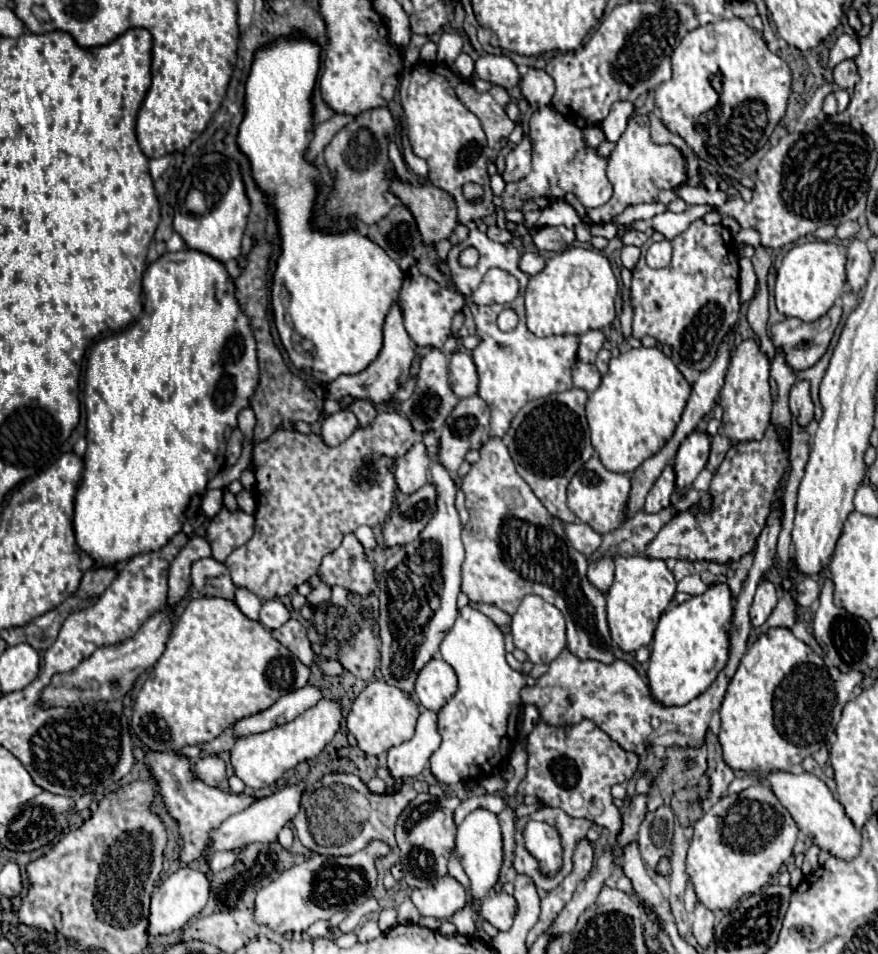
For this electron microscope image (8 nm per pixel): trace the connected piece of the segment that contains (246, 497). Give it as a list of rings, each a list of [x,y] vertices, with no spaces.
[[[243,490],[243,492],[239,494],[239,506],[241,506],[243,512],[253,514],[253,512],[255,512],[255,496],[253,496],[253,492]]]

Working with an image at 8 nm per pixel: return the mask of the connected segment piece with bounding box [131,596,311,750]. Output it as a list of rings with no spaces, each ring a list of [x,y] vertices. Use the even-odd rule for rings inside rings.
[[[219,596],[195,598],[177,618],[163,656],[153,666],[149,678],[145,678],[135,698],[131,726],[141,742],[155,750],[179,750],[187,744],[205,744],[215,740],[239,718],[267,710],[281,696],[307,686],[309,676],[311,670],[301,660],[295,660],[261,622],[247,618],[235,600]]]

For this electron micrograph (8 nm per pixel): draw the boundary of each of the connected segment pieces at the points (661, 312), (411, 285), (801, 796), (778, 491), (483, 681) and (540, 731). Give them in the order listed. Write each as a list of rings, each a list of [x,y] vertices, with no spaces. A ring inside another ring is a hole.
[[[697,220],[683,234],[671,240],[671,264],[667,268],[653,270],[645,262],[645,252],[659,240],[663,240],[663,236],[655,232],[641,246],[643,256],[633,268],[633,336],[653,336],[661,344],[671,346],[673,362],[685,362],[695,370],[707,370],[717,356],[719,344],[723,344],[739,320],[737,244],[725,226],[707,226],[703,220]]]
[[[441,240],[437,244],[419,244],[413,252],[417,258],[415,266],[409,268],[403,280],[403,288],[399,292],[397,304],[401,308],[401,316],[405,322],[405,330],[409,338],[421,348],[443,348],[445,340],[451,336],[451,320],[465,306],[465,298],[447,288],[447,276],[437,268],[437,260],[445,260],[451,248],[449,240]]]
[[[769,772],[765,776],[765,782],[769,784],[771,792],[779,798],[779,802],[789,810],[791,818],[795,820],[797,828],[811,838],[813,844],[817,844],[821,850],[831,852],[837,858],[851,860],[859,854],[861,848],[861,834],[855,830],[853,822],[847,818],[843,806],[833,798],[825,782],[821,782],[813,774],[791,774],[791,772]]]
[[[769,424],[761,442],[735,442],[717,468],[709,486],[715,508],[711,508],[711,512],[699,512],[699,508],[679,512],[647,546],[647,556],[691,562],[715,560],[719,564],[727,564],[753,552],[759,532],[767,526],[771,506],[775,500],[783,500],[783,492],[789,480],[789,446],[781,440],[783,436],[789,436],[789,430],[781,430],[777,424]]]
[[[465,606],[459,610],[455,624],[445,632],[439,650],[443,660],[455,670],[459,688],[439,710],[443,742],[431,756],[431,774],[441,784],[453,786],[501,772],[511,754],[513,738],[519,736],[521,690],[527,686],[525,676],[505,660],[503,632],[485,614]]]
[[[539,720],[527,736],[527,776],[517,792],[537,796],[543,804],[565,810],[569,816],[587,818],[609,830],[609,840],[615,842],[623,830],[621,810],[613,804],[611,788],[625,784],[637,770],[639,756],[621,750],[597,724],[579,722],[573,726],[551,726]]]

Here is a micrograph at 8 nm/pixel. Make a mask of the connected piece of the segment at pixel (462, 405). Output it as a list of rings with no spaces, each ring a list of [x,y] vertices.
[[[475,394],[461,398],[447,418],[445,430],[439,434],[439,462],[449,470],[457,472],[463,464],[465,454],[473,448],[481,448],[489,440],[489,408]]]

